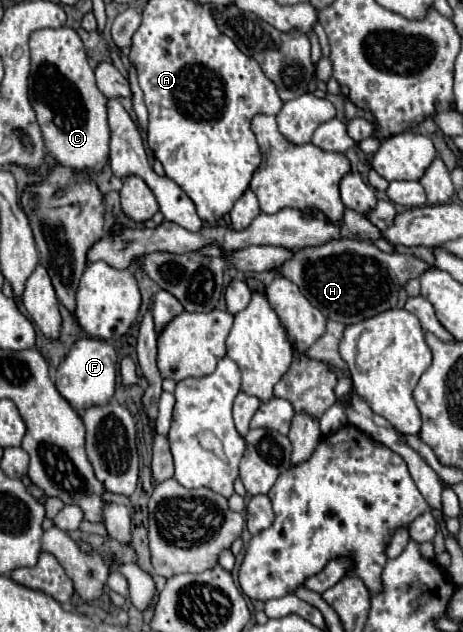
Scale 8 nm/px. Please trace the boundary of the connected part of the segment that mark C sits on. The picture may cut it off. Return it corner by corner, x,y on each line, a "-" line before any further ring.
71,27
39,29
39,31
31,33
29,47
31,47
29,101
37,113
37,121
41,125
45,147
49,151
49,155
59,165
73,169
77,173
87,171
87,169
95,169
95,173
101,173
101,169
109,163
111,131
109,131
109,123
107,123
107,97
95,87
93,69
87,63
87,55
85,55
79,35

